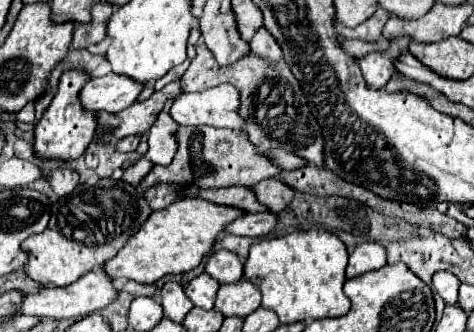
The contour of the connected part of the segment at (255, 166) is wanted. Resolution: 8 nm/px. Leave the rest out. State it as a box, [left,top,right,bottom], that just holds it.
[140,126,280,190]

